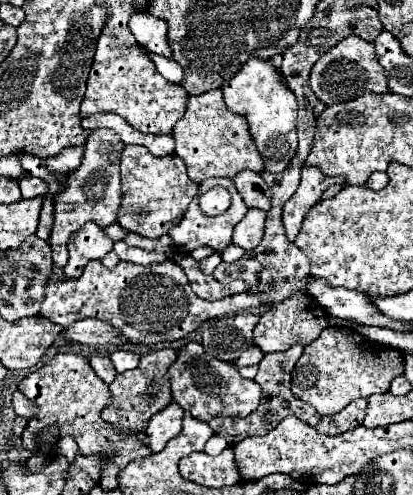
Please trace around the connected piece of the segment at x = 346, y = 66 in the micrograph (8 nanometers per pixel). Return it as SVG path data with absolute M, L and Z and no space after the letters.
M351 35L351 37L345 37L341 43L337 43L333 49L329 49L325 55L321 55L321 59L311 69L309 87L313 89L313 93L321 103L335 105L335 103L359 97L365 91L387 93L387 79L385 79L383 67L377 61L373 43L357 35Z

